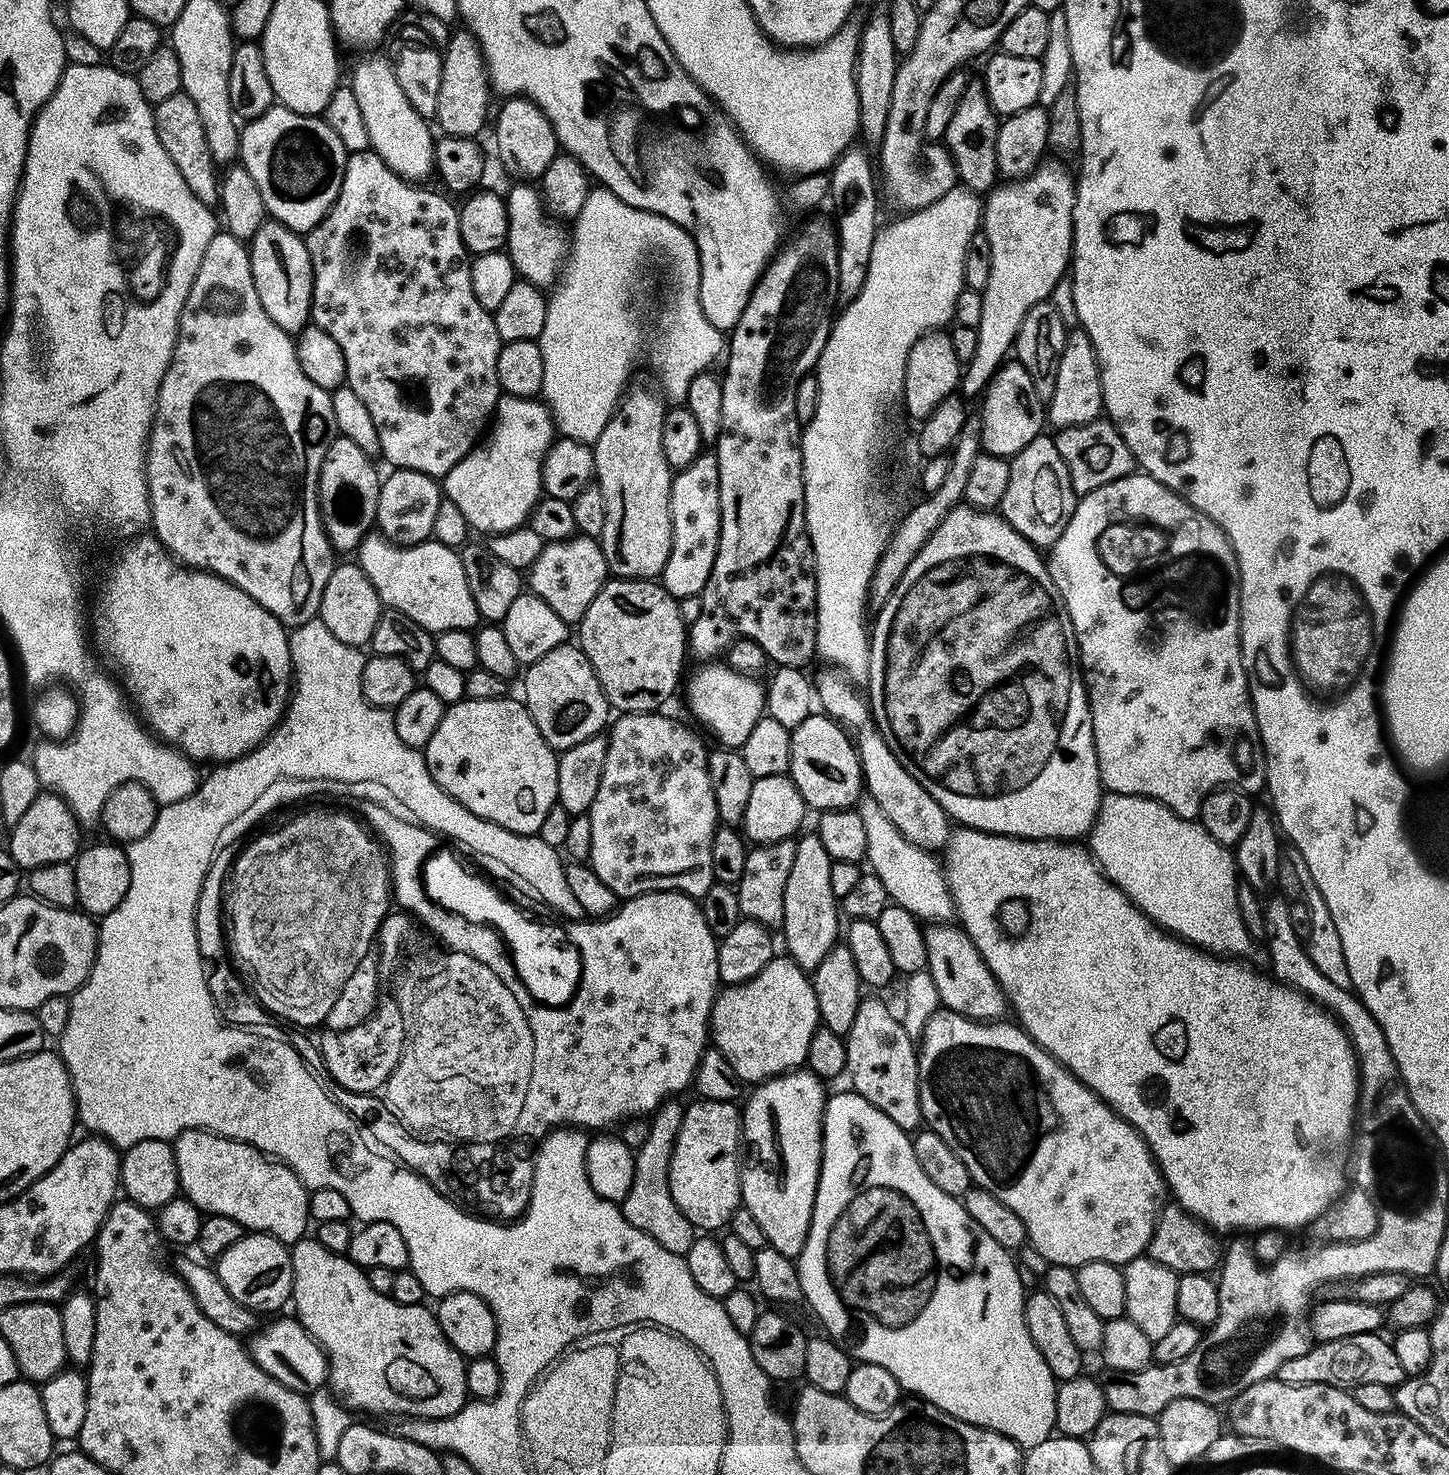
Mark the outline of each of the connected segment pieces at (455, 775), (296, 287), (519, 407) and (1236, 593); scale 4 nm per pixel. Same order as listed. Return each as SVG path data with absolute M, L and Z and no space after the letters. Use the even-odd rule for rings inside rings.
M463 698L443 709L437 729L423 746L424 761L438 786L450 794L470 814L478 814L486 822L494 822L523 836L537 835L550 808L557 805L558 752L548 745L534 718L519 699L472 700Z
M268 218L254 234L248 248L248 257L252 263L252 277L262 310L283 332L299 333L309 323L312 310L312 263L305 237L291 232L277 220Z
M501 395L500 401L496 403L490 431L483 437L482 443L470 449L462 462L455 464L442 478L442 491L447 503L452 503L460 511L461 518L470 527L485 534L510 532L521 527L542 495L540 471L544 465L544 456L557 432L552 411L544 402L531 396Z
M1133 474L1123 476L1090 494L1079 497L1076 501L1076 509L1058 542L1052 545L1046 556L1048 573L1052 575L1054 586L1060 591L1060 596L1064 600L1064 609L1068 612L1068 617L1072 623L1072 629L1076 635L1076 651L1078 653L1078 663L1082 669L1084 686L1088 694L1088 708L1092 712L1092 729L1094 730L1094 746L1098 754L1098 770L1100 771L1101 785L1109 793L1117 796L1149 796L1152 800L1157 800L1160 804L1165 804L1174 814L1178 814L1187 820L1196 820L1200 815L1200 804L1212 793L1213 790L1225 786L1235 786L1239 791L1249 794L1255 792L1263 793L1266 788L1266 761L1264 758L1264 745L1260 743L1260 731L1256 725L1256 715L1252 709L1252 697L1248 694L1248 673L1244 670L1244 659L1240 657L1240 571L1236 565L1236 555L1232 549L1232 544L1228 541L1228 535L1214 523L1206 514L1202 514L1194 506L1190 506L1188 501L1182 499L1177 492L1172 492L1162 482L1158 482L1153 476L1147 474Z

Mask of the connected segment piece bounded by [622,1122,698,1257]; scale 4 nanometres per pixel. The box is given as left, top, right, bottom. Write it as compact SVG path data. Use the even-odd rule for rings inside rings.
M679 1123L652 1124L644 1136L640 1148L635 1149L634 1182L630 1182L630 1194L622 1202L622 1211L626 1222L642 1234L650 1234L662 1250L670 1250L670 1254L687 1257L690 1246L694 1246L698 1230L678 1210L678 1202L670 1194L670 1158L674 1154L674 1142L678 1138Z

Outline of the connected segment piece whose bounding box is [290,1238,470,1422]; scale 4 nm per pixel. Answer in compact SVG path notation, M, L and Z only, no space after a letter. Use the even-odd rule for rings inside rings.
M305 1238L299 1240L297 1244L291 1245L292 1254L292 1299L291 1307L296 1307L294 1311L295 1319L299 1320L300 1325L311 1334L314 1339L319 1342L324 1351L328 1354L328 1384L330 1391L341 1404L344 1404L350 1410L357 1413L369 1412L372 1416L384 1416L383 1418L391 1418L394 1416L415 1416L421 1421L431 1422L433 1420L441 1420L447 1416L458 1414L464 1409L470 1397L468 1387L466 1386L466 1360L460 1355L458 1350L454 1350L454 1346L450 1346L450 1342L446 1338L446 1334L442 1334L442 1326L438 1326L436 1321L436 1313L431 1307L424 1304L415 1304L414 1306L402 1306L402 1302L394 1302L392 1295L378 1294L378 1290L374 1290L374 1286L370 1286L370 1278L367 1271L360 1268L348 1259L347 1255L339 1256L334 1254L334 1250L326 1250L326 1246L322 1246L322 1242L318 1242L315 1238Z

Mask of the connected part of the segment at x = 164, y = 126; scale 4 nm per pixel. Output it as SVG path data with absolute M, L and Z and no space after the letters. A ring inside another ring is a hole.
M183 90L166 98L164 102L154 105L152 114L154 118L154 130L158 134L158 142L170 154L170 162L178 166L178 174L186 178L186 186L200 201L209 206L219 205L220 202L220 176L218 168L216 172L216 160L214 150L210 142L206 142L206 129L202 127L202 118L198 114L198 106L188 97Z

